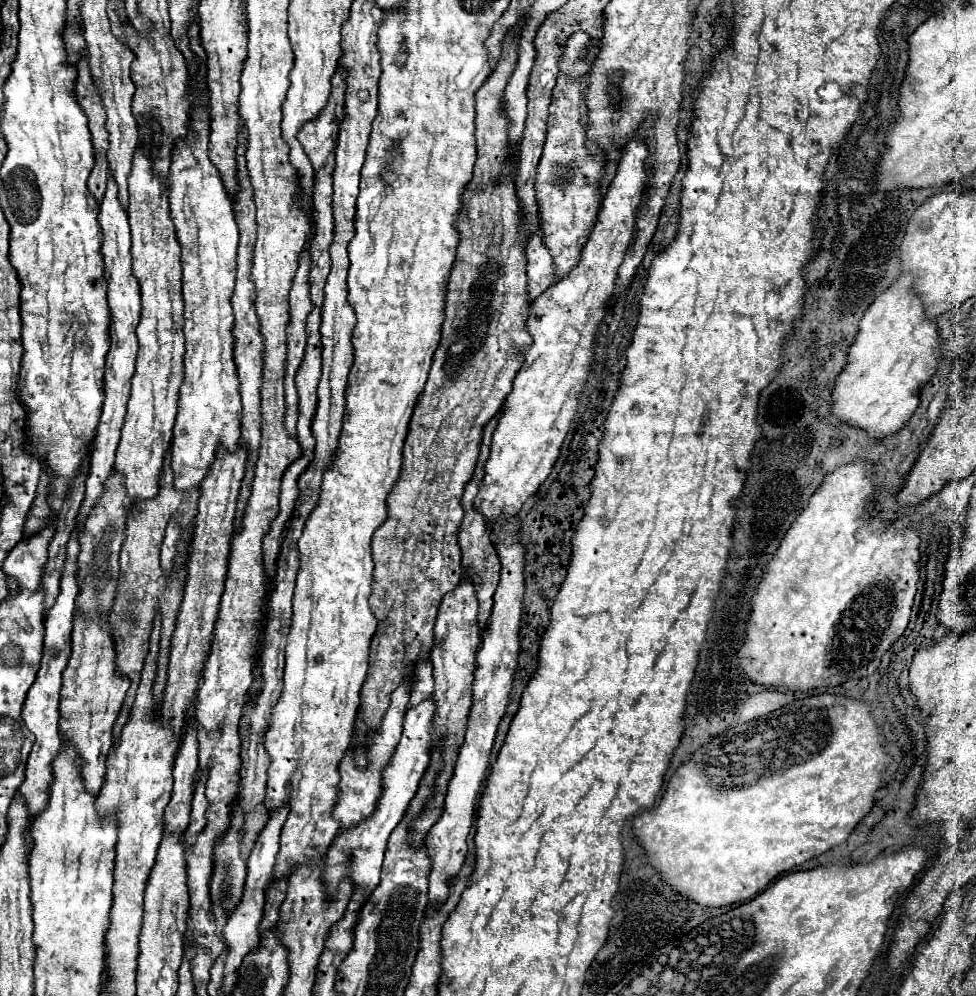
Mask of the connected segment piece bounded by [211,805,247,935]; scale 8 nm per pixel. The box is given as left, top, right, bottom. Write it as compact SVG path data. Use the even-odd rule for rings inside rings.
M235 805L231 829L227 835L217 843L215 847L215 871L211 879L211 899L213 899L213 911L217 917L217 931L221 935L223 925L227 923L227 913L231 913L237 903L241 901L245 877L247 877L247 865L241 859L241 837L239 827L243 823L243 811L239 805Z

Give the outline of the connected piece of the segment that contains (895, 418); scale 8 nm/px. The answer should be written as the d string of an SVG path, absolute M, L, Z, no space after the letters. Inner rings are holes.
M903 273L889 287L889 291L881 293L869 305L869 309L859 321L857 339L849 347L845 371L841 371L837 379L837 387L833 387L833 415L843 419L843 423L849 423L851 427L861 427L867 433L867 437L875 441L895 435L911 419L911 415L919 405L919 391L933 377L941 357L937 325L935 321L925 319L923 303L913 295L911 285L913 285L913 277Z

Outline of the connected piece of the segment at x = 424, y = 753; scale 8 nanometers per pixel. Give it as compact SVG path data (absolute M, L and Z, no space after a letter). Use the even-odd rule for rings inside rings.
M425 699L423 703L419 703L417 707L411 707L407 711L401 741L395 747L393 757L389 759L389 763L383 769L383 779L381 779L383 791L375 805L373 815L369 819L363 819L361 825L345 831L345 835L339 835L327 851L325 879L329 879L329 887L337 887L337 883L341 883L341 879L345 879L345 875L349 875L349 879L353 879L355 891L363 891L365 897L369 897L373 893L373 889L377 887L379 877L381 877L383 853L387 849L387 839L389 839L391 831L397 827L397 823L401 821L401 815L405 815L405 807L409 807L409 799L413 799L413 795L417 793L421 775L425 775L425 771L429 767L429 741L431 741L431 729L433 729L431 727L433 715L435 715L435 703L431 699ZM349 855L353 855L353 863L345 863L345 859L349 859Z

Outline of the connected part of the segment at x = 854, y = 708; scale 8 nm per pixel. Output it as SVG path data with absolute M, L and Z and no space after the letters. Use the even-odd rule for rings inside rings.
M819 693L819 695L809 695L805 699L797 699L769 715L763 715L755 721L741 723L733 729L727 729L725 733L717 735L703 747L699 747L689 761L685 761L675 775L669 779L667 789L659 801L659 807L651 811L643 811L639 817L633 819L633 837L637 837L639 845L645 851L645 857L649 859L651 867L677 891L679 895L685 895L687 899L703 905L703 907L725 907L733 903L743 903L753 899L757 893L761 893L769 883L773 883L779 875L785 871L791 871L793 867L799 867L807 863L809 859L841 845L847 841L851 835L853 827L871 811L875 803L875 791L881 787L881 777L891 761L891 757L885 753L885 739L881 735L879 725L871 717L871 707L867 703L847 699L843 695L829 695L829 693ZM775 725L799 725L799 729L773 729Z

